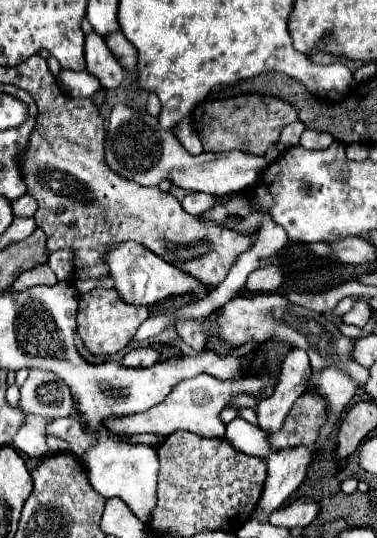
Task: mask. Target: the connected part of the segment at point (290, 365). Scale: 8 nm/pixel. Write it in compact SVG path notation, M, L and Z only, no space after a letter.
M292 349L282 361L280 381L274 389L274 395L268 399L260 399L256 405L258 425L266 433L278 431L282 427L282 421L284 421L286 413L290 411L292 403L306 389L310 375L312 375L312 371L310 371L306 351Z

